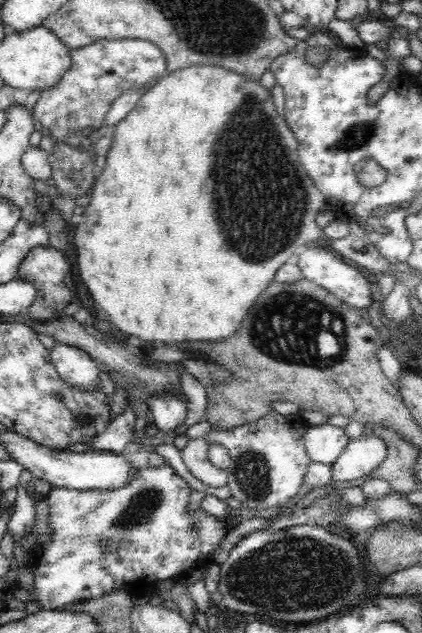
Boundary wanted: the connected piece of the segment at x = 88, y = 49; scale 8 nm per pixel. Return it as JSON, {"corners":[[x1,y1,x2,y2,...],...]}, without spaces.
{"corners":[[97,40,85,47,70,50,69,71,51,88,46,88,32,109,35,122,49,129,54,143,61,143,69,132,87,127,101,129,115,99,127,90,154,85,168,73,164,52,148,40]]}

